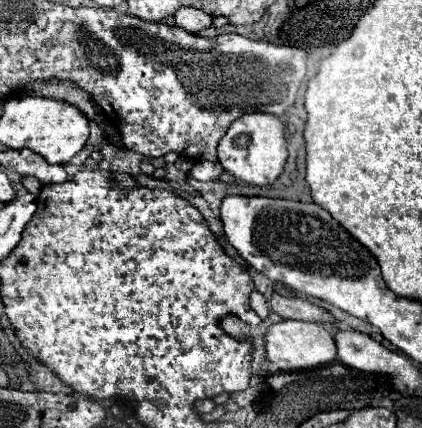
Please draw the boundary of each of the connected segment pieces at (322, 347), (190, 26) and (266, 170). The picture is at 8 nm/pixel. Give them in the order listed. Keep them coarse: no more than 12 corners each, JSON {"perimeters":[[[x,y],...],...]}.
{"perimeters":[[[316,322],[270,326],[266,358],[274,372],[336,360],[332,332]],[[180,8],[174,20],[188,34],[212,26],[212,16],[198,8]],[[240,116],[218,144],[234,180],[274,184],[286,166],[284,124]]]}

